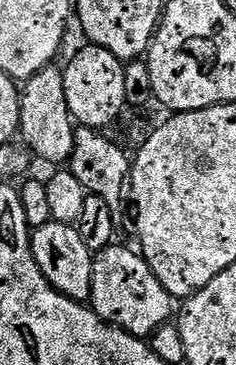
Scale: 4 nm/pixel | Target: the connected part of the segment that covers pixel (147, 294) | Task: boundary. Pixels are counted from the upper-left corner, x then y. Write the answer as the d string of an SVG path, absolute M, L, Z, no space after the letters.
M112 244L101 251L93 276L91 309L118 330L126 330L136 338L149 340L169 317L174 317L175 300L167 288L163 288L144 257L136 249L133 250Z

